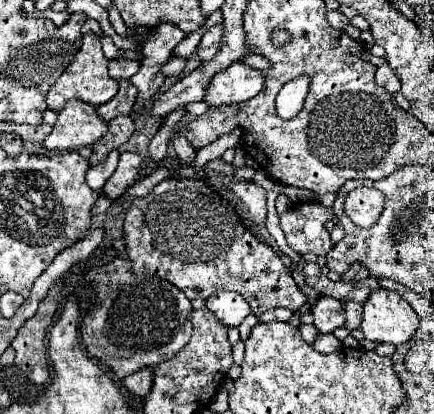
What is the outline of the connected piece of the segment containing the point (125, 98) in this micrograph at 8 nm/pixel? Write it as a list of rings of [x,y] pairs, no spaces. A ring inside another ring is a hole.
[[[121,79],[119,81],[119,93],[111,101],[99,105],[97,115],[103,121],[111,121],[111,119],[115,119],[119,115],[129,115],[135,99],[137,99],[137,87],[131,85],[129,79]]]

